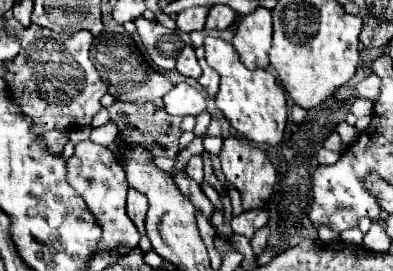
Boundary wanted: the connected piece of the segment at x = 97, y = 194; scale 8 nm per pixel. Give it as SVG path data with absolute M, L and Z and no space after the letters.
M87 139L87 141L81 141L75 145L75 153L67 161L67 165L69 165L67 181L85 199L87 207L93 211L93 215L97 217L97 221L103 227L103 237L99 241L99 249L109 251L117 245L123 245L121 251L127 253L129 249L139 245L139 233L125 211L125 199L127 199L127 191L129 191L127 175L121 167L119 159L115 157L115 153L109 147L97 145Z

